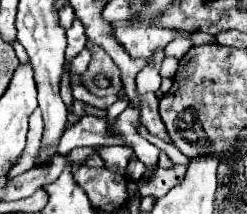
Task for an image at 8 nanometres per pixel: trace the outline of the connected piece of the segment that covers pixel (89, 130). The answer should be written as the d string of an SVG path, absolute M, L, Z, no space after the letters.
M84 116L76 126L70 126L60 138L58 152L68 154L78 146L128 146L120 136L112 134L112 122Z

